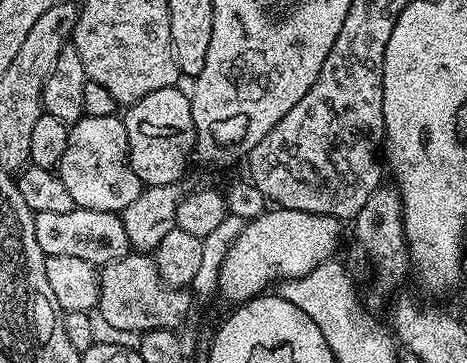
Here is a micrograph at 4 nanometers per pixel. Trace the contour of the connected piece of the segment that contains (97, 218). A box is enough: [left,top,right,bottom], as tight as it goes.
[33,208,130,268]

